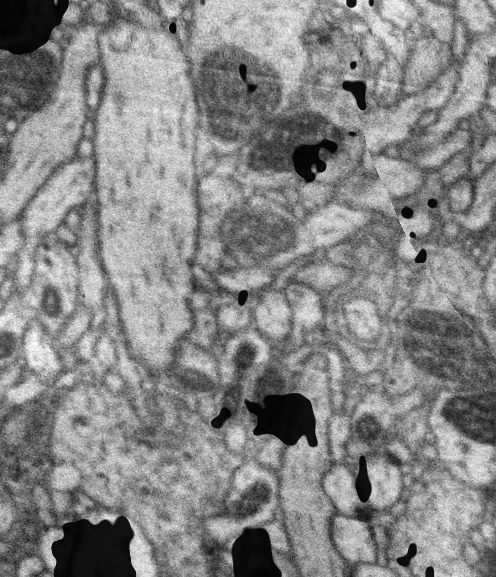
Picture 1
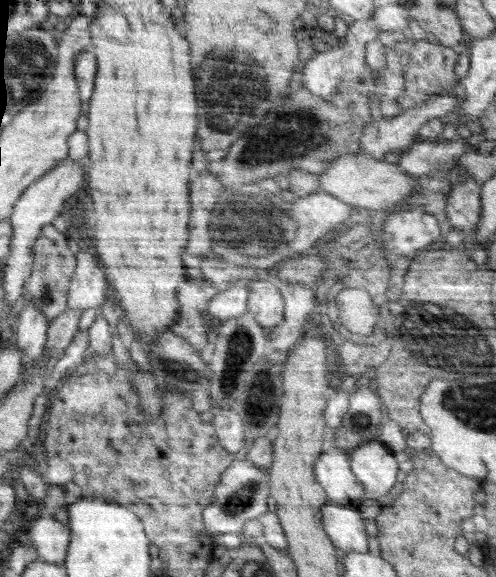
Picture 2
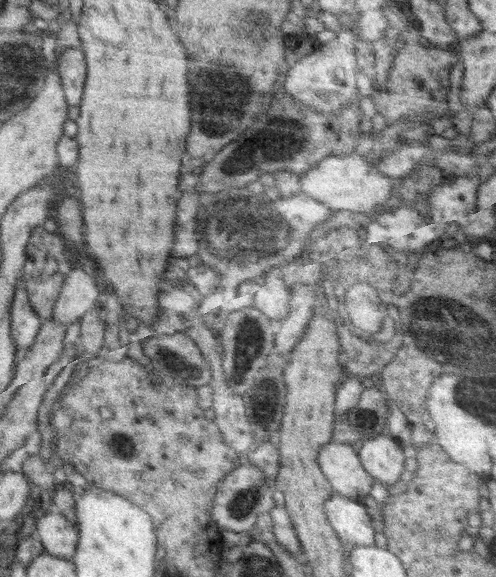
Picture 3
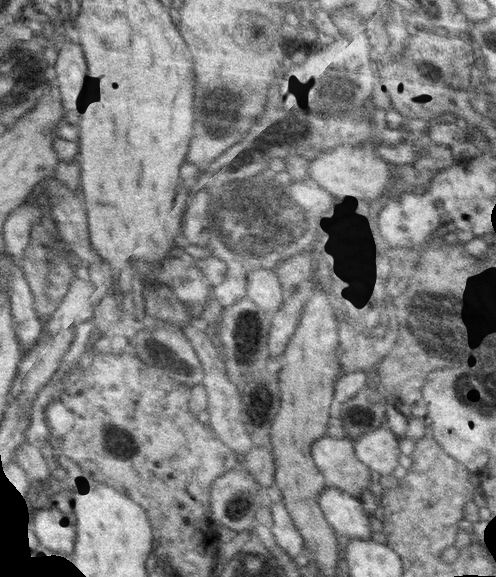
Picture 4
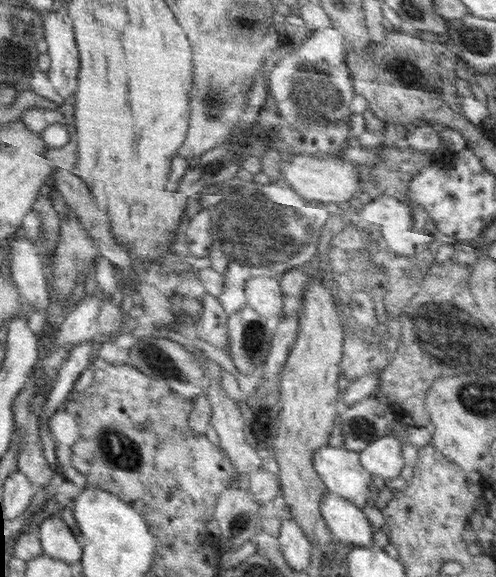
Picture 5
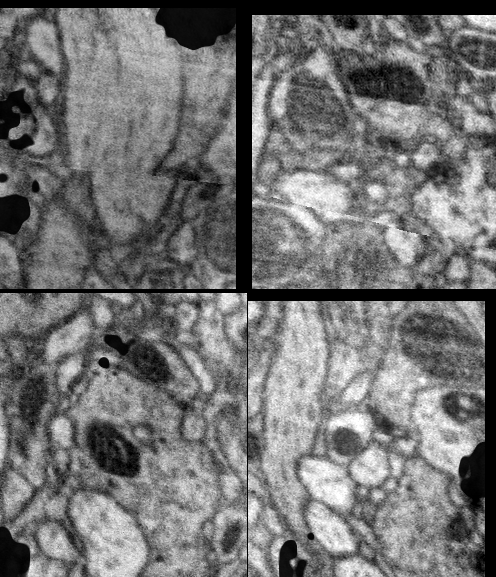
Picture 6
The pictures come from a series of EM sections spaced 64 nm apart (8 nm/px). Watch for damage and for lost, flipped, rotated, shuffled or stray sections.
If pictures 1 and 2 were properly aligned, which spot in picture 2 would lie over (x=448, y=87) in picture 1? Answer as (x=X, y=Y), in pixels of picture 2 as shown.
(x=453, y=95)

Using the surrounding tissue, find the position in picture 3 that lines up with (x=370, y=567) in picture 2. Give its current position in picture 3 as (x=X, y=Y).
(x=379, y=563)

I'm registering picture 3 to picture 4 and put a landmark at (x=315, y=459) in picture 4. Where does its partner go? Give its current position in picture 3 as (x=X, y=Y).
(x=317, y=462)

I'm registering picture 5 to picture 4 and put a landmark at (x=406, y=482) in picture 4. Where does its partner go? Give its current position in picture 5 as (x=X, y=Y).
(x=411, y=492)

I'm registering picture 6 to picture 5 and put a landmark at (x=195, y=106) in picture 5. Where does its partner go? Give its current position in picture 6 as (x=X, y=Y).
(x=183, y=113)

